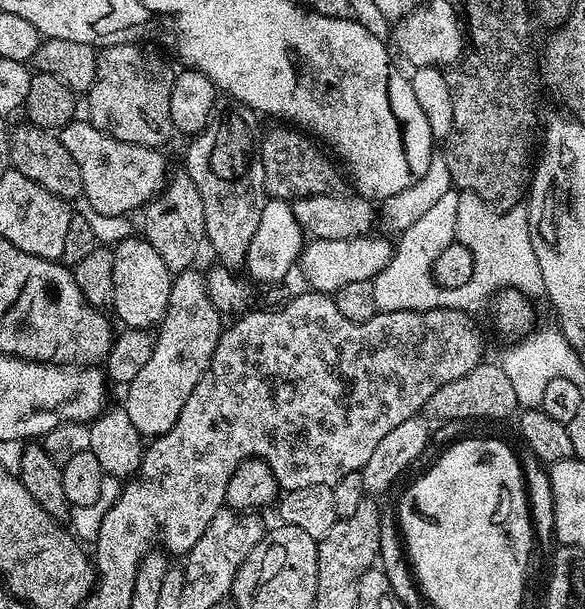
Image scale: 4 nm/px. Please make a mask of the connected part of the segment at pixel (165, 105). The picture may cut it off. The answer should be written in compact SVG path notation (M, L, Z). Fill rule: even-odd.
M110 43L98 50L95 65L95 81L90 85L88 122L94 123L105 134L131 145L164 148L169 138L174 138L171 121L171 89L173 88L174 68L169 68L161 59L148 55L137 43Z

